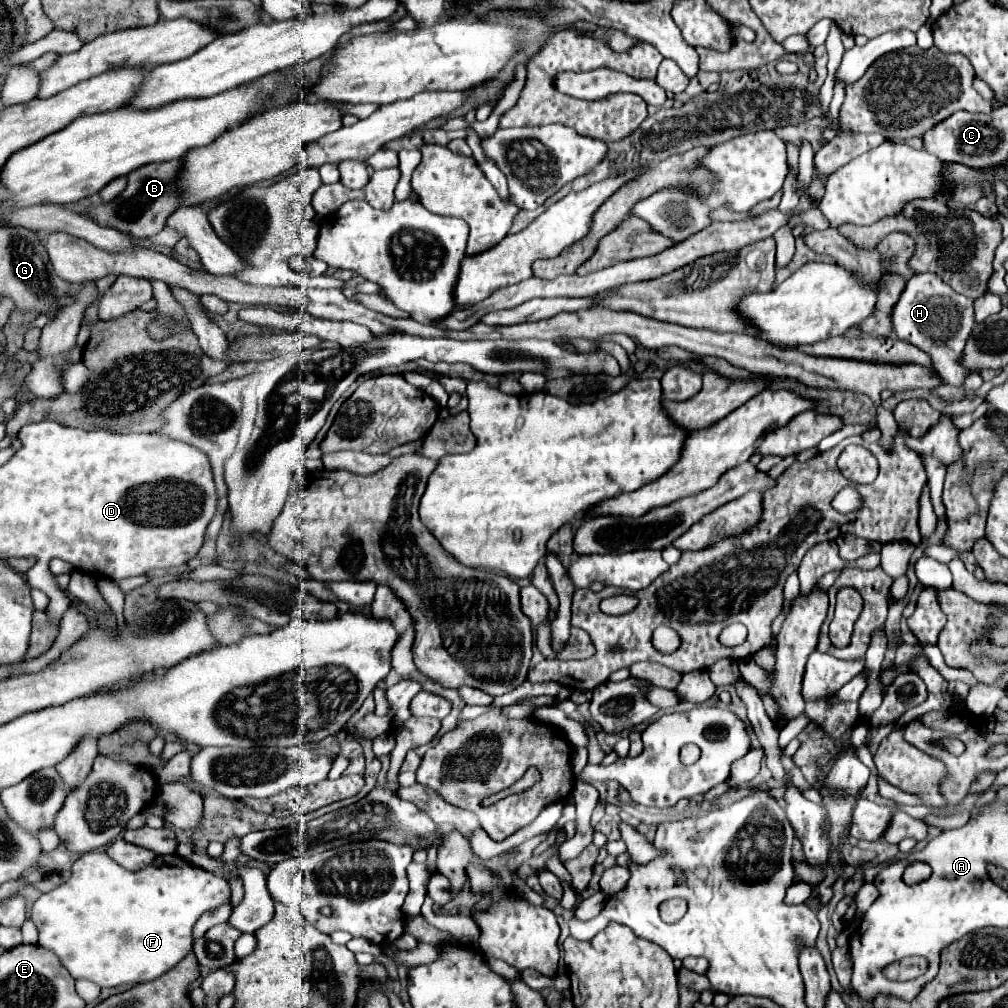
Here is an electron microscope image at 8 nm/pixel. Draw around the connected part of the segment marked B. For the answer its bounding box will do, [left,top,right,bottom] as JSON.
[85,160,179,238]

